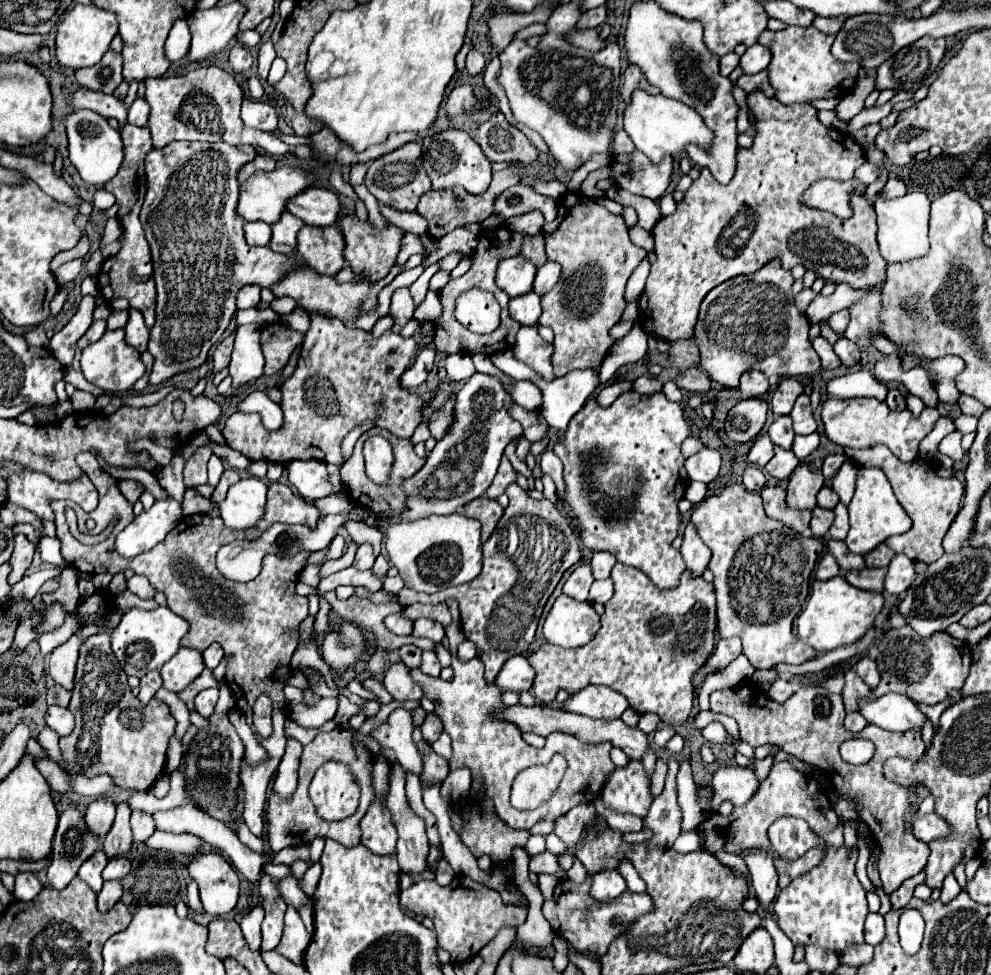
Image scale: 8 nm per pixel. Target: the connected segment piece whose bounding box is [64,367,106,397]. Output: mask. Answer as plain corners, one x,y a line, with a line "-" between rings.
71,367
68,369
69,370
64,375
64,380
66,383
74,385
79,390
90,392
95,397
106,394
106,391
86,381
81,372
76,372

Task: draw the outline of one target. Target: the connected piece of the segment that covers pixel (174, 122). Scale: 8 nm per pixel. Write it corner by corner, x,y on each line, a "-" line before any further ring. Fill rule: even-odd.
210,66
198,68
176,78
146,78
146,102
150,104
148,128
152,132
154,148
162,148
174,140
202,140
202,142
226,142
232,146
260,146
266,154
284,156
290,146
278,136
246,128
240,120
240,108
244,92
238,82
224,70

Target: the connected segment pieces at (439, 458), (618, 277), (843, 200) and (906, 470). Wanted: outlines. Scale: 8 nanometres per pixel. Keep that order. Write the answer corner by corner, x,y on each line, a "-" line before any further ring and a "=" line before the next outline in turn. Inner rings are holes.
482,372
472,374
456,394
456,420
450,426
446,438
442,438
428,454
426,464
420,468
420,472
410,476
408,480
402,480
402,490
406,492
406,508
398,516
382,516
370,508
356,504
354,512
362,518
364,524
378,528
412,522
432,514
454,514
462,510
468,502
486,492
498,470
504,448
512,438
522,436
522,426
510,416
512,406
514,400
500,378
=
570,192
558,202
558,216
552,224
544,224
542,232
546,238
546,254
548,260
556,260
562,266
562,280
558,288
542,296
542,316
540,324
546,324
554,330
554,374
556,377
564,376
576,368
600,368
604,356
612,346
612,338
608,330
620,320
626,300
624,290
630,274
648,254
640,246
632,244
628,238
628,226
620,214
612,214
606,208
592,202
592,198
584,196
582,192
=
822,180
806,190
802,196
802,202
806,206
822,208
826,212
834,212
840,218
850,216
850,206
848,206
848,192
858,190
864,192
866,188
858,180
850,182
834,182
834,180
=
878,444
872,448
864,448
864,450
852,450
846,448
844,450
856,464
860,466
878,466
890,480
894,494
898,498
898,502
904,506
906,514
912,518
912,528
906,534
900,536
892,536
890,540
886,540
886,544
894,550
894,552
902,552
906,554
910,560
920,560
920,562
936,562
942,554
942,538
946,534
946,530
950,528
954,516
960,510
960,502
964,496
964,486
958,478
938,478
932,474
932,462
924,462
924,460
914,460
914,462
900,462
886,446

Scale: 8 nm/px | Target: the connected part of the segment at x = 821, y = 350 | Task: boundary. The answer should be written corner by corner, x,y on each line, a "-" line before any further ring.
824,336
814,338
812,346
814,346
816,354
820,356
820,362
822,362
822,368
824,368
824,370
834,370
834,368
838,368
838,366
840,366
840,360
838,360
838,356
834,354
832,344
830,344

